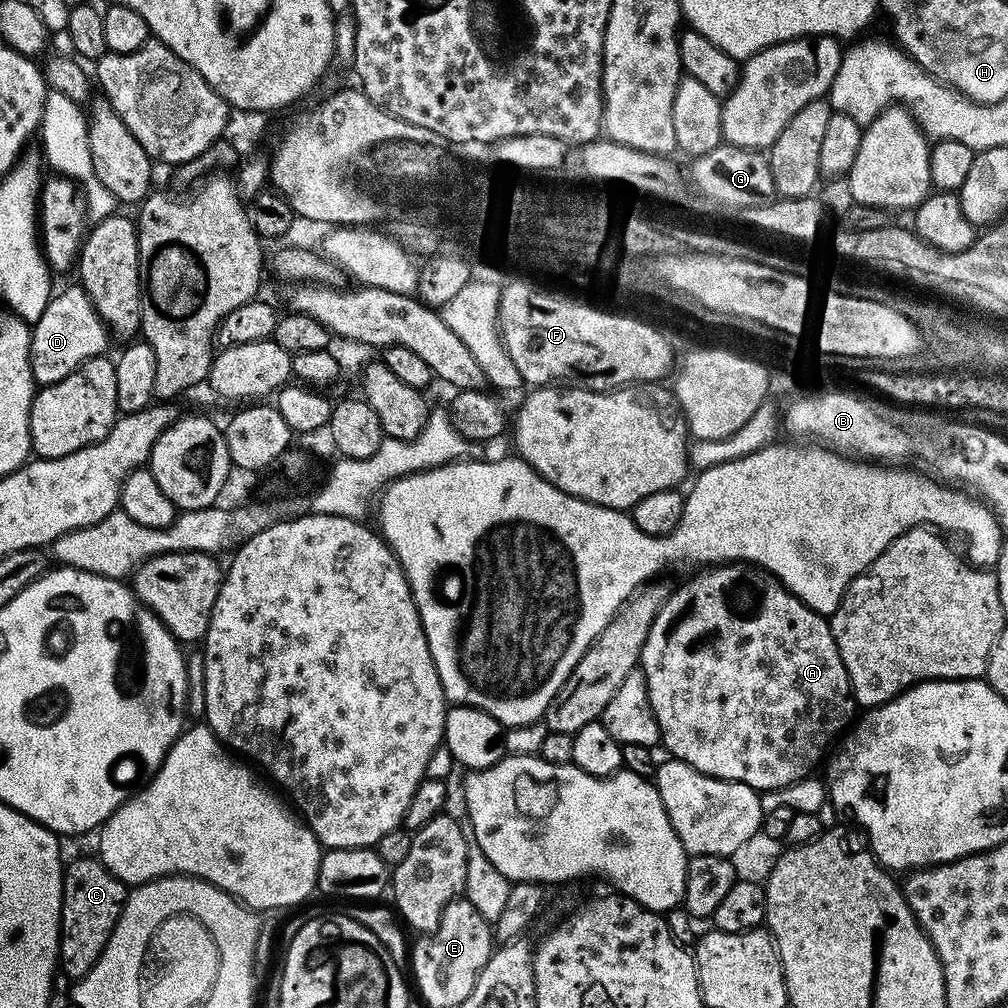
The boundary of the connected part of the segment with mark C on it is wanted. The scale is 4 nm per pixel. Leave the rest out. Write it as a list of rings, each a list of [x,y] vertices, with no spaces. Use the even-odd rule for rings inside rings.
[[[84,856],[81,860],[76,860],[71,865],[70,863],[65,867],[64,870],[64,885],[62,886],[62,906],[60,907],[60,954],[58,957],[58,968],[61,973],[64,972],[69,976],[69,981],[75,982],[82,979],[91,968],[98,962],[98,958],[102,954],[102,950],[106,950],[106,942],[110,942],[110,934],[114,934],[114,926],[118,922],[118,918],[122,914],[124,909],[124,903],[128,901],[128,893],[130,891],[129,885],[121,882],[117,876],[115,876],[106,865],[100,861],[99,858],[93,858],[92,860],[88,856]]]

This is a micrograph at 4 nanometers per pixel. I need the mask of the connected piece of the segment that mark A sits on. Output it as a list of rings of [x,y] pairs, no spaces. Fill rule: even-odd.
[[[729,562],[708,566],[697,572],[700,573],[690,577],[681,588],[677,587],[668,601],[658,610],[654,618],[654,626],[650,626],[650,634],[646,634],[646,646],[642,646],[638,665],[646,678],[650,710],[654,710],[654,718],[658,722],[662,748],[668,751],[667,755],[671,759],[686,762],[704,776],[742,782],[759,793],[785,788],[809,779],[813,775],[812,768],[819,766],[820,759],[822,759],[821,764],[825,759],[824,751],[828,747],[831,749],[845,735],[846,729],[853,723],[858,712],[858,705],[852,696],[852,683],[846,674],[842,654],[838,654],[829,617],[803,604],[776,577],[755,567],[745,566],[740,562]]]

